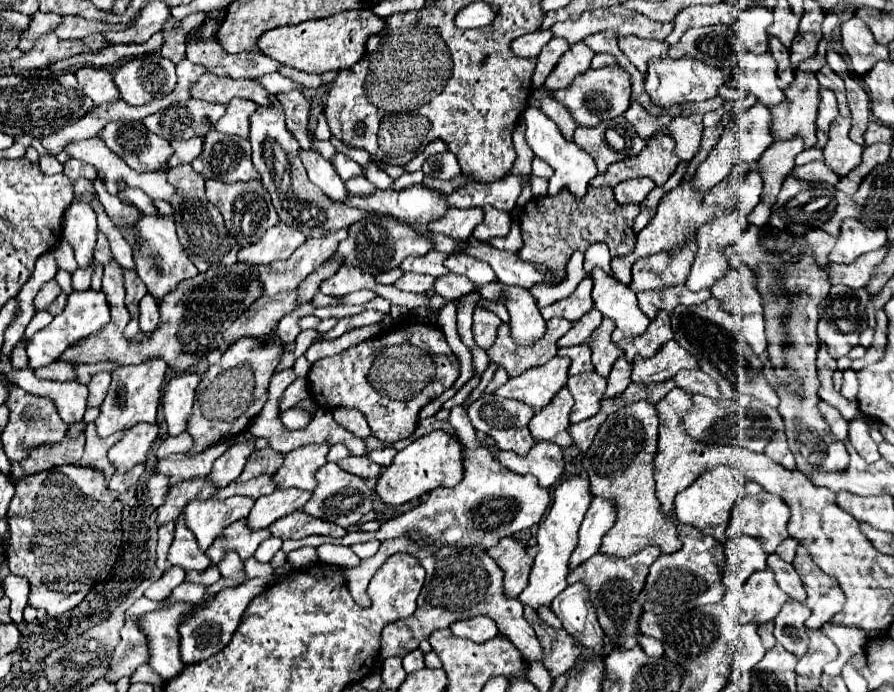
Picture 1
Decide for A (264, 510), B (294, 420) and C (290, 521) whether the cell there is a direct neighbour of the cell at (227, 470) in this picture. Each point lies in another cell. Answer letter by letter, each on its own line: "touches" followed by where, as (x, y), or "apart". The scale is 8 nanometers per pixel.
A: apart
B: apart
C: apart

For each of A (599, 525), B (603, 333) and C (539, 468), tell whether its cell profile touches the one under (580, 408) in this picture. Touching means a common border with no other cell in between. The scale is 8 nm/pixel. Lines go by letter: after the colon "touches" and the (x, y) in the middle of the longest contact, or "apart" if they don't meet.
A: apart
B: touches (599, 374)
C: apart

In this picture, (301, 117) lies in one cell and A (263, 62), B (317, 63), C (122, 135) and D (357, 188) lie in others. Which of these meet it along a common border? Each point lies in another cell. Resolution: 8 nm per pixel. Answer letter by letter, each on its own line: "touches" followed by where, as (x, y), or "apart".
A: apart
B: apart
C: apart
D: apart

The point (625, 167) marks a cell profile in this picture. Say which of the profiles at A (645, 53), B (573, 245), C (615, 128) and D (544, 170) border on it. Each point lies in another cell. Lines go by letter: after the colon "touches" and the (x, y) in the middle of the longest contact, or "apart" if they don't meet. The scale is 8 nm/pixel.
A: apart
B: touches (601, 186)
C: touches (623, 159)
D: apart

